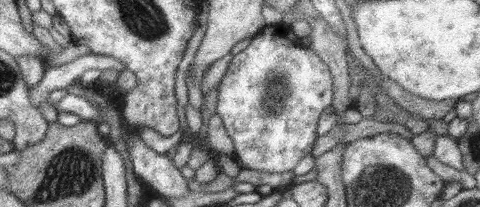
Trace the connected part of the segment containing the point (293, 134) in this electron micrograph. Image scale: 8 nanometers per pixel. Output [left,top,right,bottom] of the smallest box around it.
[216,22,333,174]

